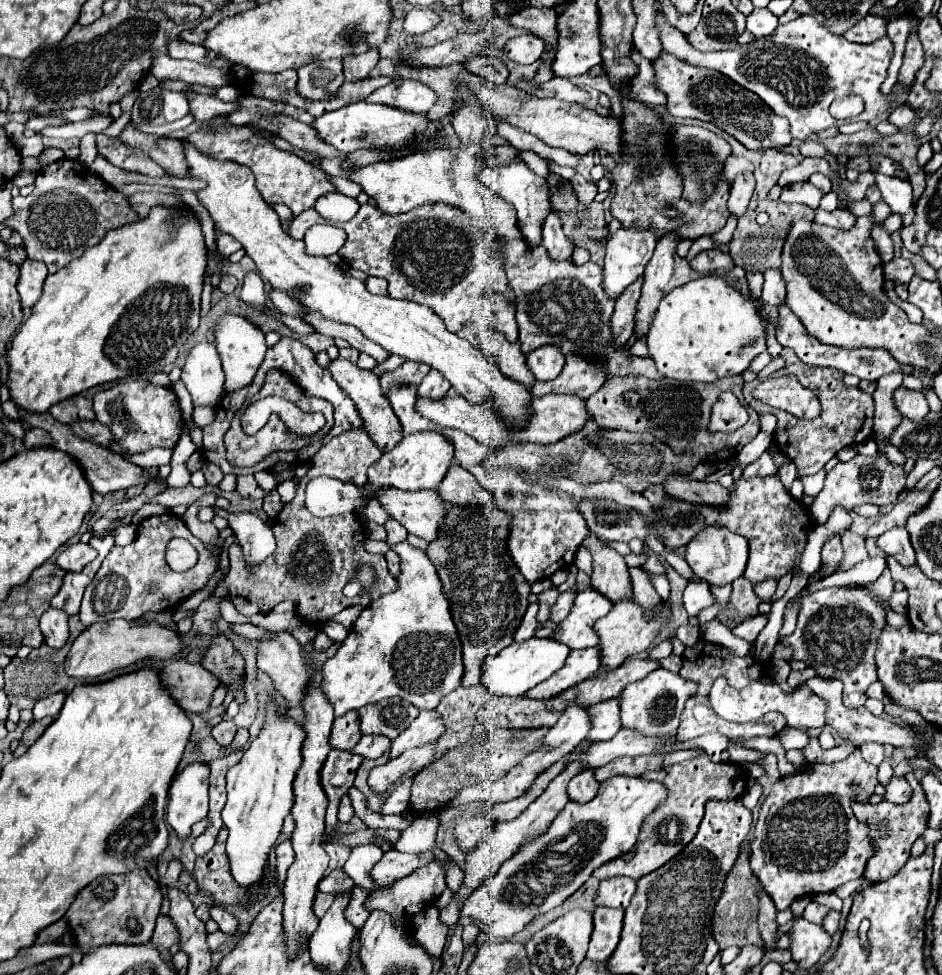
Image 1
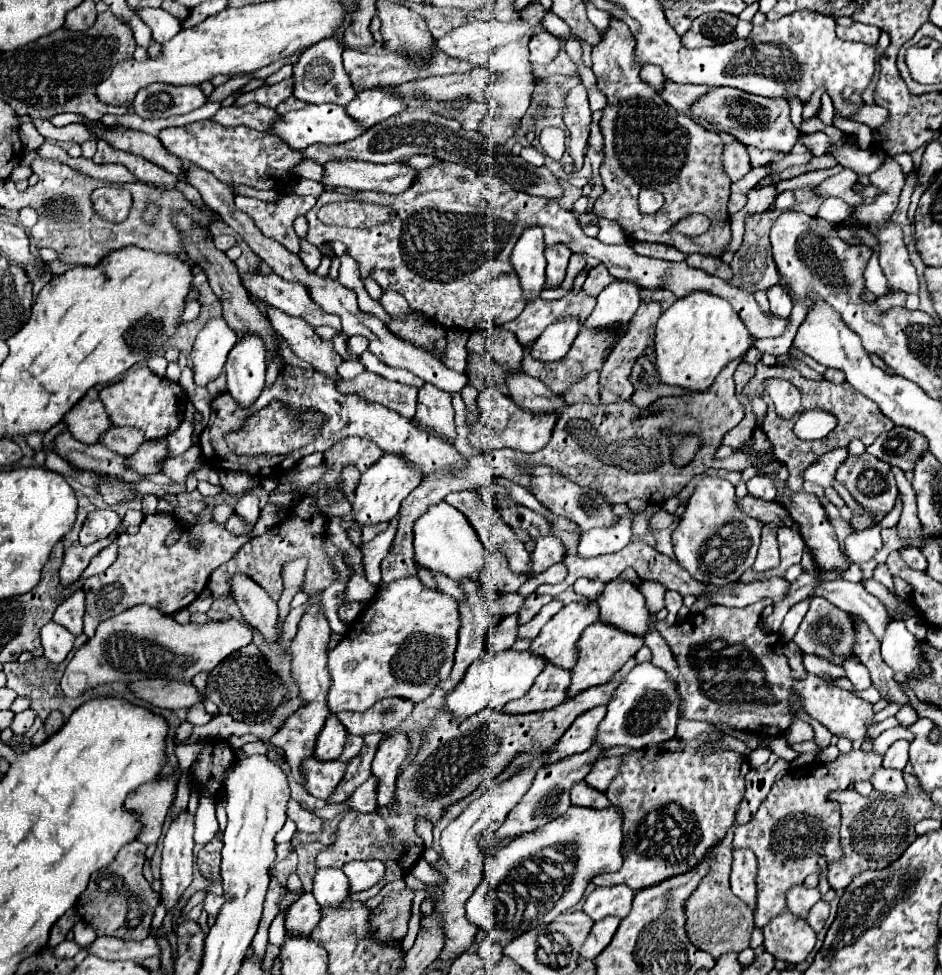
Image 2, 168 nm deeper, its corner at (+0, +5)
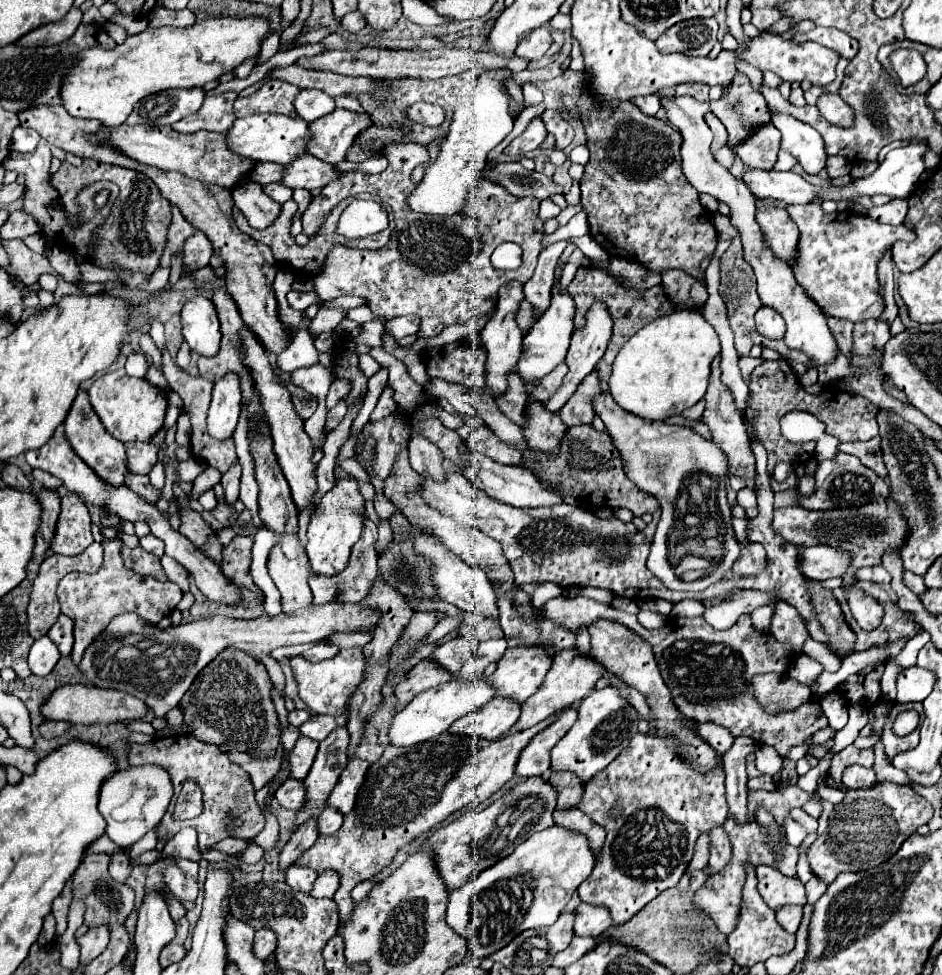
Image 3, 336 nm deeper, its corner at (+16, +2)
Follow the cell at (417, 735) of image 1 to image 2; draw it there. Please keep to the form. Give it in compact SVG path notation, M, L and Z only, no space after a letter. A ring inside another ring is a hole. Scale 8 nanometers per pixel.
M408 736L384 738L372 762L372 774L378 778L378 806L392 808L396 796L396 778L402 762L410 756Z

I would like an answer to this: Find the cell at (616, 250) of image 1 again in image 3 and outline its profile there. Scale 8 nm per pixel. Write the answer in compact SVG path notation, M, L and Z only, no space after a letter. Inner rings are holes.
M594 303L590 307L590 311L586 313L586 327L582 329L576 329L574 335L572 335L572 341L570 341L570 349L568 349L568 355L566 355L566 365L568 365L568 373L560 385L560 389L556 391L556 395L552 395L552 399L544 401L544 407L548 407L548 411L560 411L564 407L564 403L570 399L570 395L578 389L578 385L582 383L582 379L586 375L590 375L596 367L596 363L602 359L606 347L608 347L608 341L612 337L612 317L608 313L608 309L604 307L604 303Z

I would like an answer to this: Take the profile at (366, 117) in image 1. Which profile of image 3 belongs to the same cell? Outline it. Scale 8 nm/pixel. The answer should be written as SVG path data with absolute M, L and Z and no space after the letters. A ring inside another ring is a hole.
M262 113L262 115L248 115L236 119L230 131L226 133L228 149L236 155L242 155L252 161L270 161L270 163L290 163L296 155L306 151L306 137L308 137L308 123L300 117L286 117L278 113Z

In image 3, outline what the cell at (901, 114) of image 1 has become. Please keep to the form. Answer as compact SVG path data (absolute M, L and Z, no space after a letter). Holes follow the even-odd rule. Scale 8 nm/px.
M822 93L816 101L816 107L820 113L834 125L850 125L852 121L852 109L840 99L836 93Z

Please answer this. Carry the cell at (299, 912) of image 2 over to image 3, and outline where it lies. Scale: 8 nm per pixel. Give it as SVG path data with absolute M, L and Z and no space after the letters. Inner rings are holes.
M268 929L256 931L256 937L254 937L254 955L258 959L264 959L274 949L276 949L276 935L272 931L268 931Z

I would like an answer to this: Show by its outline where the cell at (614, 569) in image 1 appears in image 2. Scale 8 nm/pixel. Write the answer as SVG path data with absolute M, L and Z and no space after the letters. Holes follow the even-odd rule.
M610 580L598 596L600 620L618 626L630 634L644 636L648 628L648 610L644 596L630 580Z

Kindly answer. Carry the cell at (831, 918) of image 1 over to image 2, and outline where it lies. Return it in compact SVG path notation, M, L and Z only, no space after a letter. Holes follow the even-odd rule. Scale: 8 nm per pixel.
M820 900L820 902L810 910L806 922L808 922L816 932L820 932L820 930L824 928L824 922L826 922L828 914L830 914L830 904L824 902L824 900Z

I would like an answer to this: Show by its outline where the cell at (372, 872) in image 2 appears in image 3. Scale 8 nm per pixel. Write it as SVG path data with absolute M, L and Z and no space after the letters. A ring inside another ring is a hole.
M328 869L328 871L324 871L324 873L318 875L318 879L316 879L310 895L316 897L316 899L318 897L334 897L334 893L336 893L338 887L340 887L340 875L336 871Z

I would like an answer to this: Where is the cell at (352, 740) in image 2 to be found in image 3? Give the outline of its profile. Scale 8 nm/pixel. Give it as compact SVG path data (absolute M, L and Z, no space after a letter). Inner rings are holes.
M336 727L324 741L320 741L314 765L304 779L306 801L296 813L296 827L312 819L312 815L322 813L332 787L338 783L338 777L348 763L348 743L350 735L346 727Z

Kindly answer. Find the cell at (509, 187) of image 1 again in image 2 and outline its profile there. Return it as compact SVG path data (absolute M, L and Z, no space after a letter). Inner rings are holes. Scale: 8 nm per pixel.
M526 228L522 236L518 238L510 262L520 276L524 298L530 300L536 296L542 286L544 286L544 270L546 270L546 260L544 260L544 232L542 228Z

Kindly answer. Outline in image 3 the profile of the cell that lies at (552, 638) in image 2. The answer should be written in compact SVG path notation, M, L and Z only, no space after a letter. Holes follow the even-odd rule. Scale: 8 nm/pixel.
M542 645L506 649L496 671L488 677L488 683L496 689L494 697L524 703L544 681L550 663L548 649Z

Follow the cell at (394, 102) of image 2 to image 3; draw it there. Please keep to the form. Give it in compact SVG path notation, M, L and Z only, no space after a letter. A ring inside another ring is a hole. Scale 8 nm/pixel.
M334 109L308 125L308 153L324 163L344 161L346 149L370 123L366 113L358 115L346 109Z

